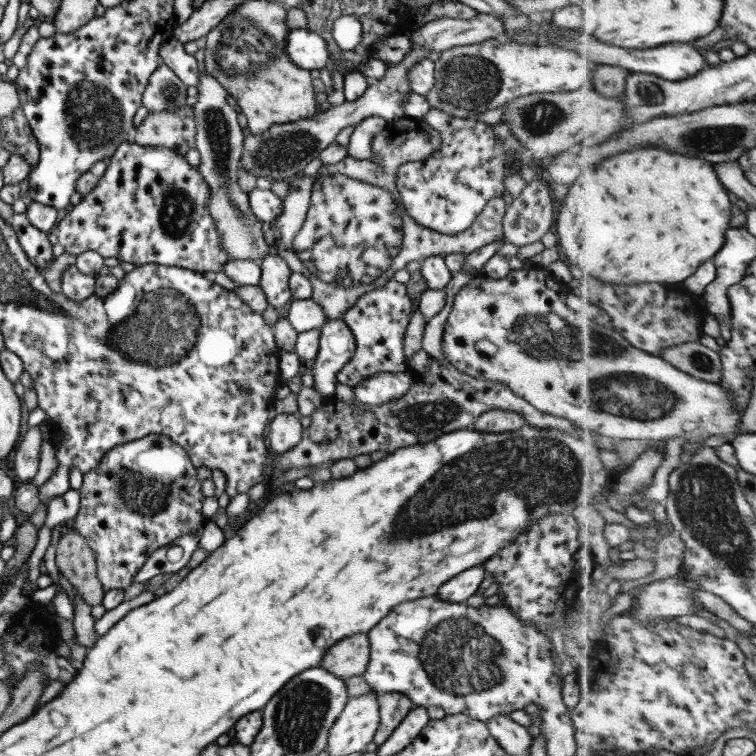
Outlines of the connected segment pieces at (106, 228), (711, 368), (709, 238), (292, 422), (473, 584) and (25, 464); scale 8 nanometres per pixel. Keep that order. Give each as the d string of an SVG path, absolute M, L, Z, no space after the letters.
M134 142L117 145L107 164L103 176L91 192L82 195L78 204L73 205L59 222L57 242L64 252L77 256L86 250L95 250L103 258L117 258L122 265L138 267L153 263L163 266L186 268L198 273L221 272L229 255L221 249L215 221L209 215L207 200L209 187L199 171L182 156L165 147L146 147Z
M698 342L667 348L660 357L691 376L713 383L719 383L723 379L723 364L718 352Z
M639 146L603 160L593 174L579 174L577 180L557 193L552 231L562 258L575 274L593 276L602 282L682 283L725 244L725 232L731 228L733 200L721 184L716 165L708 160L693 160L663 146Z
M275 414L268 423L265 435L269 440L269 450L276 456L291 450L301 440L302 428L295 414Z
M481 566L468 568L459 572L457 576L449 578L441 588L437 587L434 596L437 596L439 600L463 603L464 600L479 592L479 583L483 577L484 572Z
M39 426L28 428L21 442L13 452L13 474L21 481L28 481L35 476L39 462L39 445L41 445Z

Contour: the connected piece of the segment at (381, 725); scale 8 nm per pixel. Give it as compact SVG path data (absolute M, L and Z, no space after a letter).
M398 692L378 693L379 720L377 720L377 730L373 734L372 741L377 746L383 744L412 707L412 702Z

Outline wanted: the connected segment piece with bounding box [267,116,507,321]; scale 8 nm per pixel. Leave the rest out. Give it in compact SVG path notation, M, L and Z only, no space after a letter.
M405 116L388 121L379 134L371 140L371 153L379 157L378 163L371 160L353 160L345 156L335 164L321 164L317 174L312 176L296 175L287 180L289 192L281 199L281 211L267 227L279 232L279 238L272 252L285 260L289 271L301 273L310 281L312 294L310 300L320 304L328 320L341 320L344 313L353 306L355 300L363 294L378 288L382 282L393 278L396 270L405 268L411 260L421 262L431 255L444 257L451 253L469 254L471 251L504 238L501 220L505 212L505 201L501 196L489 199L481 209L478 222L457 234L441 234L429 228L419 226L406 215L401 207L395 177L398 166L406 162L425 160L435 154L441 146L441 137L425 121L408 119Z

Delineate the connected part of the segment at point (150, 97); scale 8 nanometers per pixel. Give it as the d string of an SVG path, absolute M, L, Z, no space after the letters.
M160 62L149 76L141 102L148 112L152 113L175 110L185 105L185 98L185 86L167 65Z

